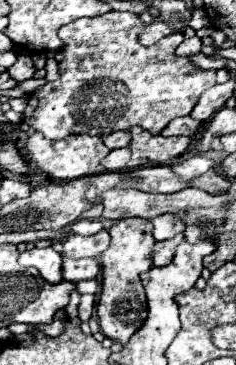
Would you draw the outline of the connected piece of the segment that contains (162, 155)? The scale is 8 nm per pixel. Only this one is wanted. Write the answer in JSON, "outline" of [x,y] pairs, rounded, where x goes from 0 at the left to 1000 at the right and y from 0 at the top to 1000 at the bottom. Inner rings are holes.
{"outline":[[[551,348],[551,414],[568,436],[627,436],[661,452],[703,452],[754,436],[805,397],[805,375],[686,375],[610,359],[602,348]]]}

